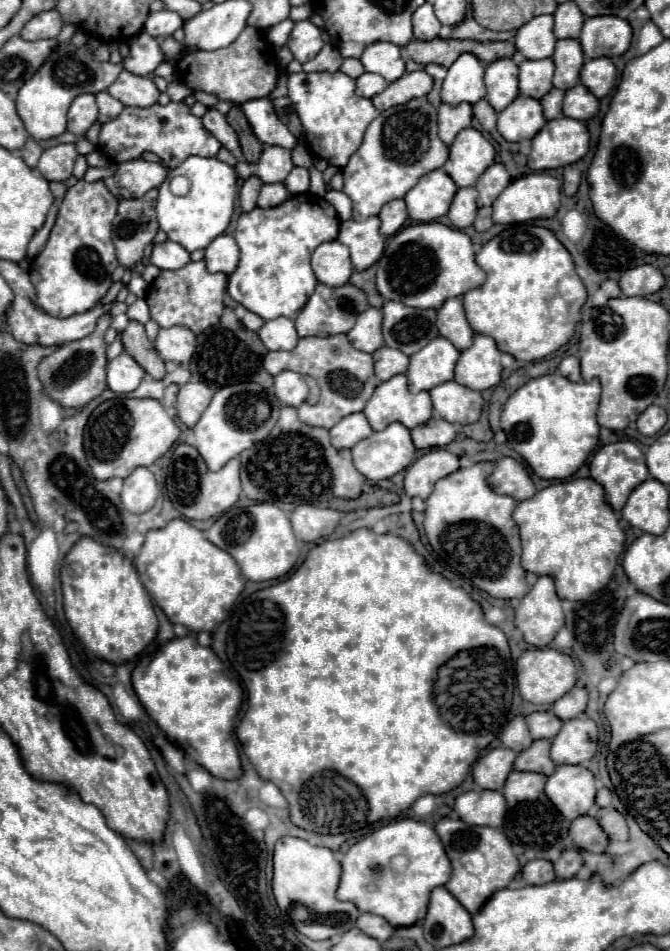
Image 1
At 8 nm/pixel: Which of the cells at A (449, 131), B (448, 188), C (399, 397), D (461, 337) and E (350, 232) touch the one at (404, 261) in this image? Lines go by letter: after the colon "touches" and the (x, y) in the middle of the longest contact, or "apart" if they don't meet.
A: apart
B: touches (422, 222)
C: apart
D: touches (447, 299)
E: touches (382, 252)

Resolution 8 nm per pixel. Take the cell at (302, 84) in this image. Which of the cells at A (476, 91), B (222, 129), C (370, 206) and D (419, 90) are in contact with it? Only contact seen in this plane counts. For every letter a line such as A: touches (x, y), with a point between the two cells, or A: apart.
A: apart
B: apart
C: touches (361, 143)
D: touches (374, 106)

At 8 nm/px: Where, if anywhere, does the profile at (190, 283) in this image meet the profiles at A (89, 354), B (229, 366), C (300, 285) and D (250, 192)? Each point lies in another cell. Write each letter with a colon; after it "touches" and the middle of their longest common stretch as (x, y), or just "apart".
A: apart
B: touches (213, 325)
C: touches (227, 284)
D: apart

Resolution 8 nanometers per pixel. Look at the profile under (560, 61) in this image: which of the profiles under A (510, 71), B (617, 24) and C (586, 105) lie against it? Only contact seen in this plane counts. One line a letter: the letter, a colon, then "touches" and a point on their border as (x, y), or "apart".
A: apart
B: touches (581, 48)
C: touches (572, 86)

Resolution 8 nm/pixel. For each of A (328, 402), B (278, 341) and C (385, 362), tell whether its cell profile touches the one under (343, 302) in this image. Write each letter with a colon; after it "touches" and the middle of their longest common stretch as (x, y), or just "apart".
A: touches (322, 336)
B: touches (296, 330)
C: apart

